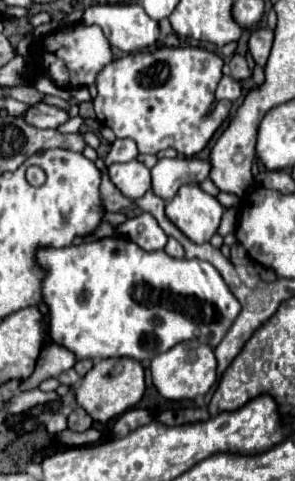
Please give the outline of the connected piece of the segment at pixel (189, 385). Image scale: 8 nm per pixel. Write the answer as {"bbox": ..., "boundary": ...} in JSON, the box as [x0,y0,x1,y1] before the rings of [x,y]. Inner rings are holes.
{"bbox":[151,341,217,401],"boundary":[[[183,341],[173,349],[153,357],[151,375],[157,391],[171,401],[195,399],[195,395],[205,395],[217,383],[217,359],[209,345],[199,341]]]}

